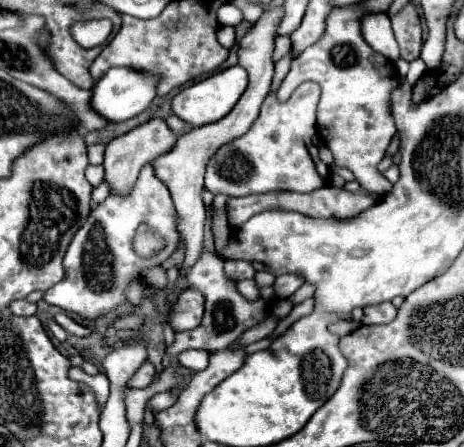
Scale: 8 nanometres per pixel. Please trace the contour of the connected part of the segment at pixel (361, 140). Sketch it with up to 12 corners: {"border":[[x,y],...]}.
{"border":[[360,4],[336,6],[276,96],[322,88],[318,136],[364,190],[396,132],[400,76],[366,44]]}

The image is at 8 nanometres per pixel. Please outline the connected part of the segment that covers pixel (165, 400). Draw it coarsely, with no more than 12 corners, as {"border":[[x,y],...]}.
{"border":[[170,392],[156,394],[148,406],[152,414],[166,410],[178,398]]}

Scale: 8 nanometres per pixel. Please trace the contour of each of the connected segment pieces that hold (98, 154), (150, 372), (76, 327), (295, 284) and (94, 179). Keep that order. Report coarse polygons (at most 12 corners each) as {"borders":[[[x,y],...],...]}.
{"borders":[[[90,144],[90,164],[102,164],[104,144]],[[150,362],[134,374],[130,388],[146,388],[152,384],[154,366]],[[64,312],[54,318],[68,334],[88,336],[90,330]],[[282,274],[274,282],[276,298],[290,298],[304,280]],[[88,166],[86,178],[92,186],[104,180],[102,166]]]}

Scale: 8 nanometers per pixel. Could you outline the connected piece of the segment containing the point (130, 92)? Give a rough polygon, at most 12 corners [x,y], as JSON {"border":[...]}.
{"border":[[110,68],[92,106],[110,122],[144,112],[158,76]]}

